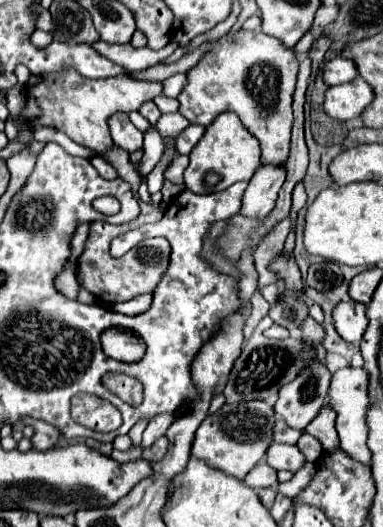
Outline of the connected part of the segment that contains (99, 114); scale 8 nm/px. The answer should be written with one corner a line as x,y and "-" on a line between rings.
75,68
41,74
39,82
27,90
27,102
23,106
25,128
17,132
17,140
29,144
33,140
35,126
53,126
65,132
73,142
93,150
95,154
105,154
107,150
115,148
107,128
109,116
115,112
139,110
141,104
153,100
161,92
163,92
163,82
135,80
129,74
119,74
101,80
83,78

